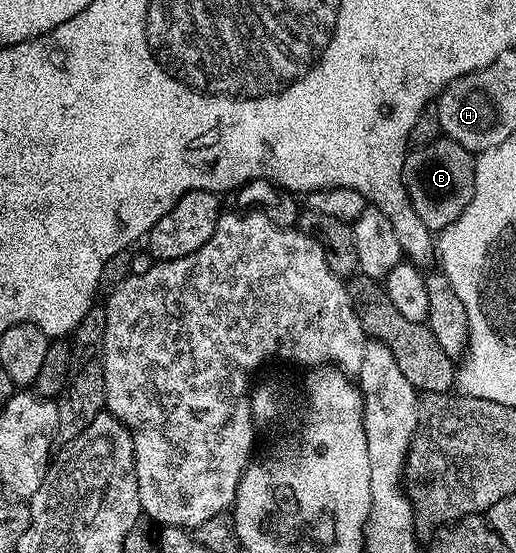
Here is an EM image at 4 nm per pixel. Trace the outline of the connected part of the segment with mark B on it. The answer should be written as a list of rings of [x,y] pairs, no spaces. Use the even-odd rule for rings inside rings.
[[[440,136],[433,144],[408,149],[403,183],[407,186],[411,207],[421,216],[421,224],[433,232],[444,230],[465,212],[469,200],[473,200],[475,154],[451,138]]]

